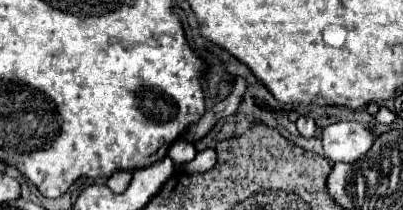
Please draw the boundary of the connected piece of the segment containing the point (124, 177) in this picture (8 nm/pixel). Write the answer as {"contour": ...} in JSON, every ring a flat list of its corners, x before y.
{"contour":[[116,171,116,173,106,181,106,185,108,185,114,193,124,193,126,187,130,185,130,179,132,179,132,173,128,173,128,171]]}

